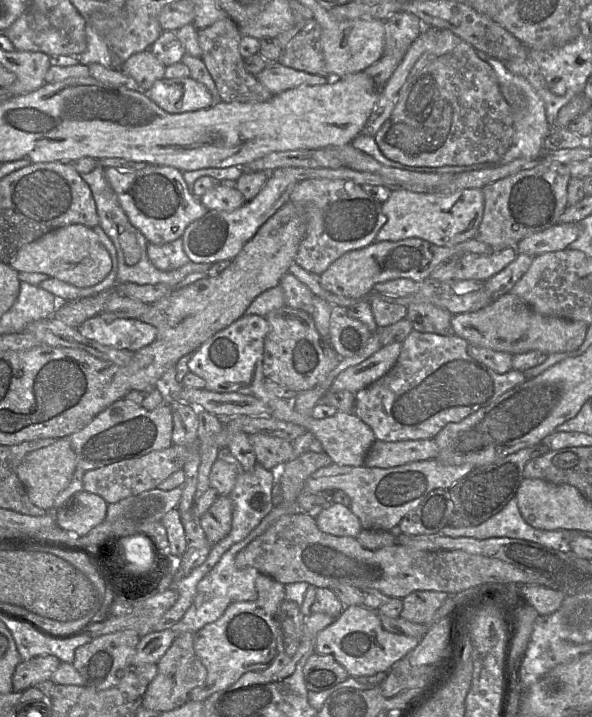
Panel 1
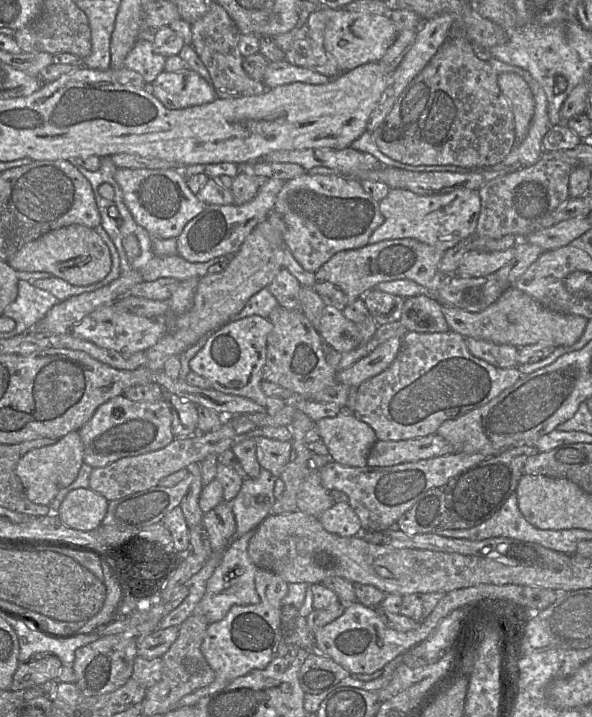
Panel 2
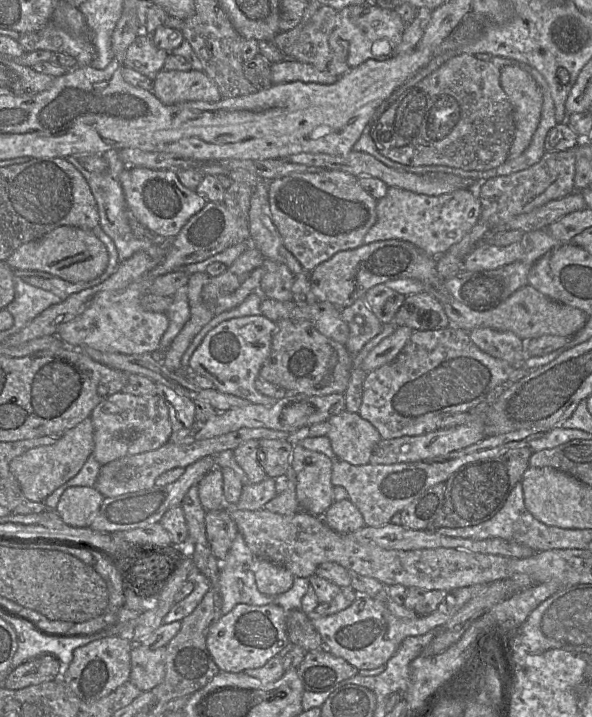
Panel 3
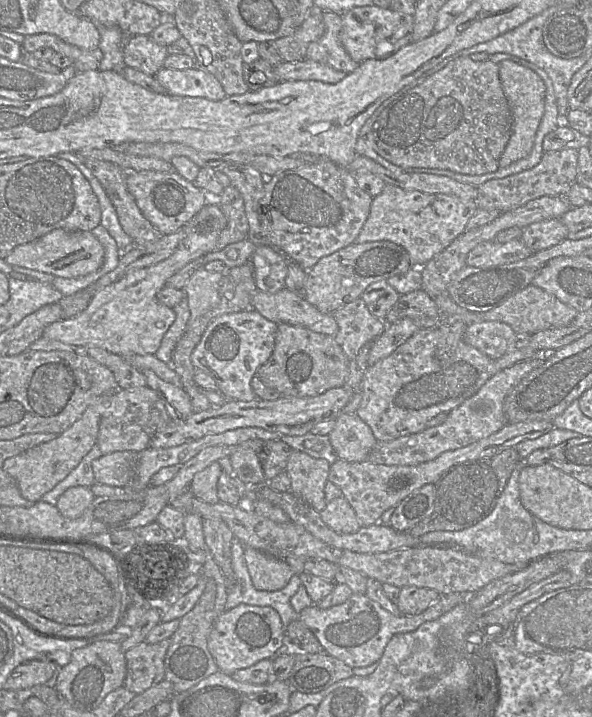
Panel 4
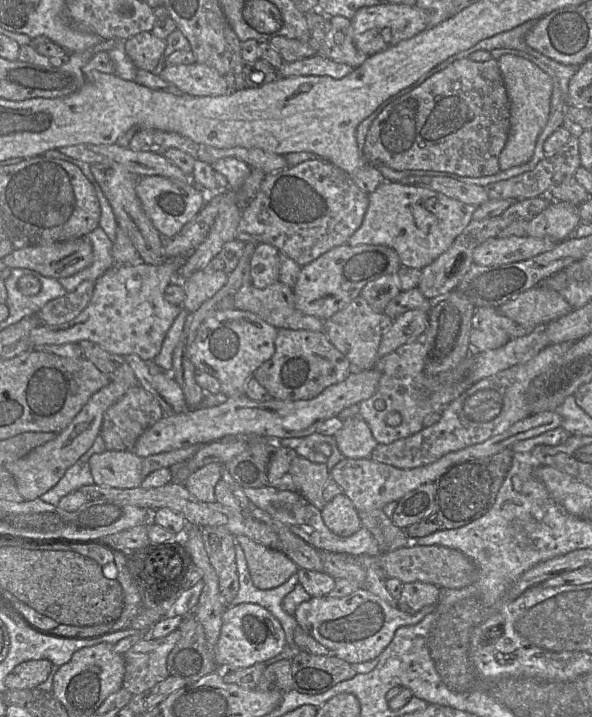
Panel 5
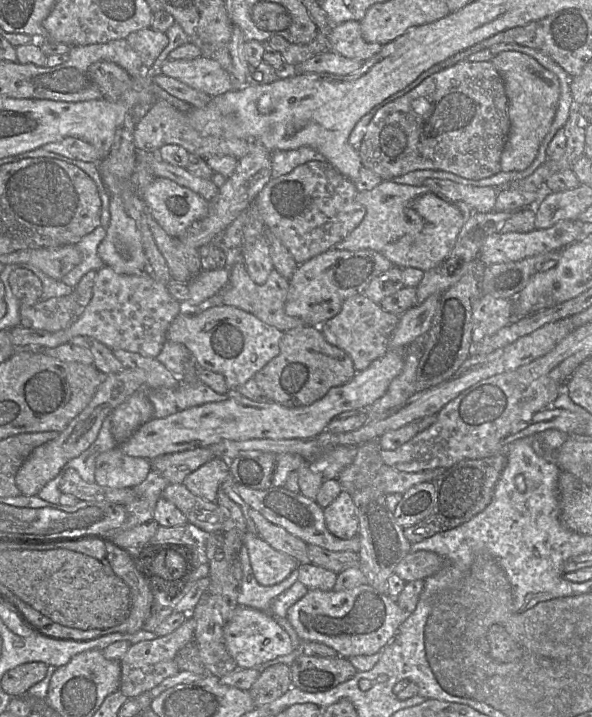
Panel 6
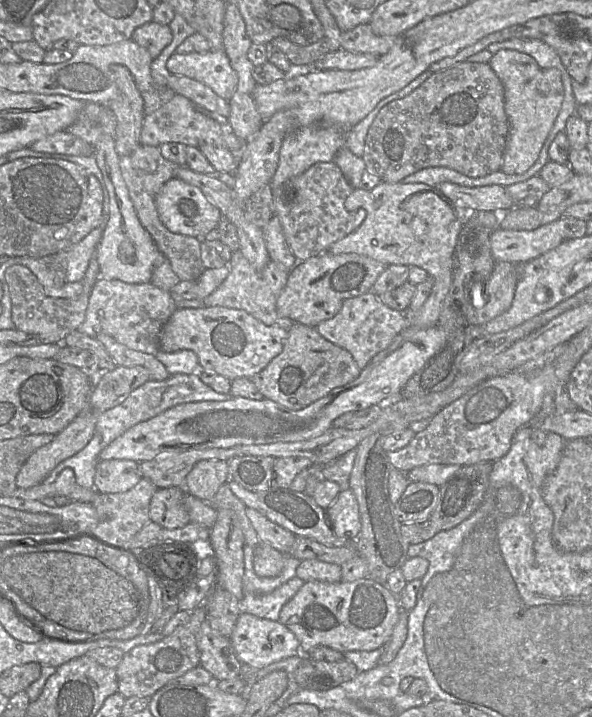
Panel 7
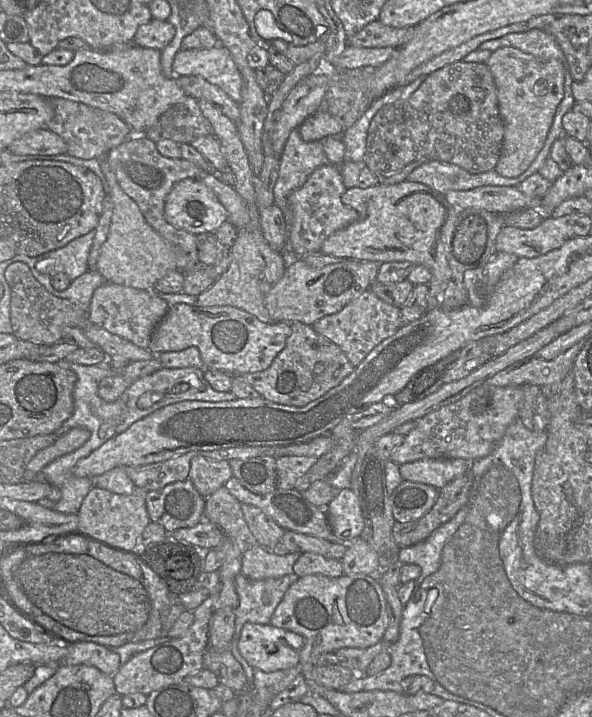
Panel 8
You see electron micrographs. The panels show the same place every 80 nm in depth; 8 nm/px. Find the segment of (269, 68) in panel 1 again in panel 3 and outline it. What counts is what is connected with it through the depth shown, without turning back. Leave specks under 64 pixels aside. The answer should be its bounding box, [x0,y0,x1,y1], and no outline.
[271,58,339,84]

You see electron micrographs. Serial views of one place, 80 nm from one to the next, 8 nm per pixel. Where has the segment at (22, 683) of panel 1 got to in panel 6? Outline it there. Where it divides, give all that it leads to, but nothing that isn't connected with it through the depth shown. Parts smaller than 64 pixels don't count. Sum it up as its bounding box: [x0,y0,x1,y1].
[1,662,48,697]

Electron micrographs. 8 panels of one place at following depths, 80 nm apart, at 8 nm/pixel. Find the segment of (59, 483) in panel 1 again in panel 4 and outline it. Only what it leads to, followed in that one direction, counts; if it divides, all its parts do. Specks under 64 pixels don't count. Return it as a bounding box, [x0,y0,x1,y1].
[3,399,100,503]

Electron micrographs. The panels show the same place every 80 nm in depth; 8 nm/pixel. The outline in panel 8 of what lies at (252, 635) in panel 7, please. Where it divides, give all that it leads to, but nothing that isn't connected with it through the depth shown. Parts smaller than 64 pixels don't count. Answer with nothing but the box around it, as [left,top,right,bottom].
[238,622,304,672]

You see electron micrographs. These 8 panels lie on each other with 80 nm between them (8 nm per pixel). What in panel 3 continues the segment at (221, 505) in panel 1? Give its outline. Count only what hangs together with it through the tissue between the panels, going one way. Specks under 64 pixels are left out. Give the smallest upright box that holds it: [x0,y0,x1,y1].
[205,508,238,563]

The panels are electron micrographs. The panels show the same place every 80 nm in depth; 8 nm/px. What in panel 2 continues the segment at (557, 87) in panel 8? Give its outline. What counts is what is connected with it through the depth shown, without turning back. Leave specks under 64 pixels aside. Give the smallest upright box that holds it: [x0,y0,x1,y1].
[498,72,535,145]

